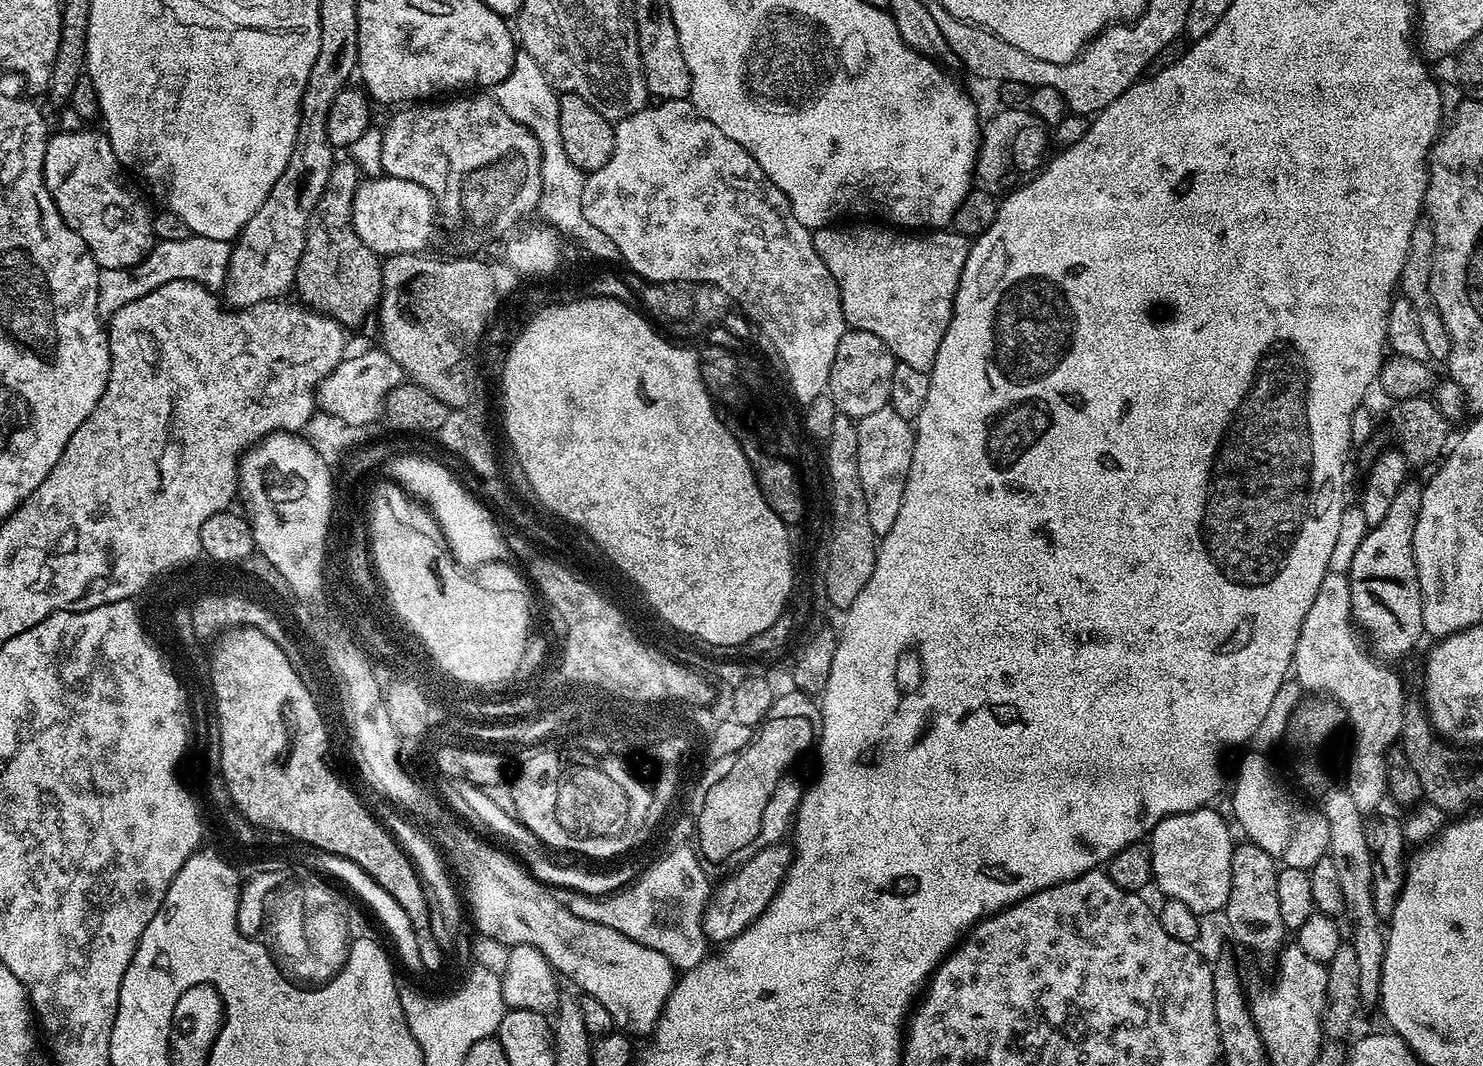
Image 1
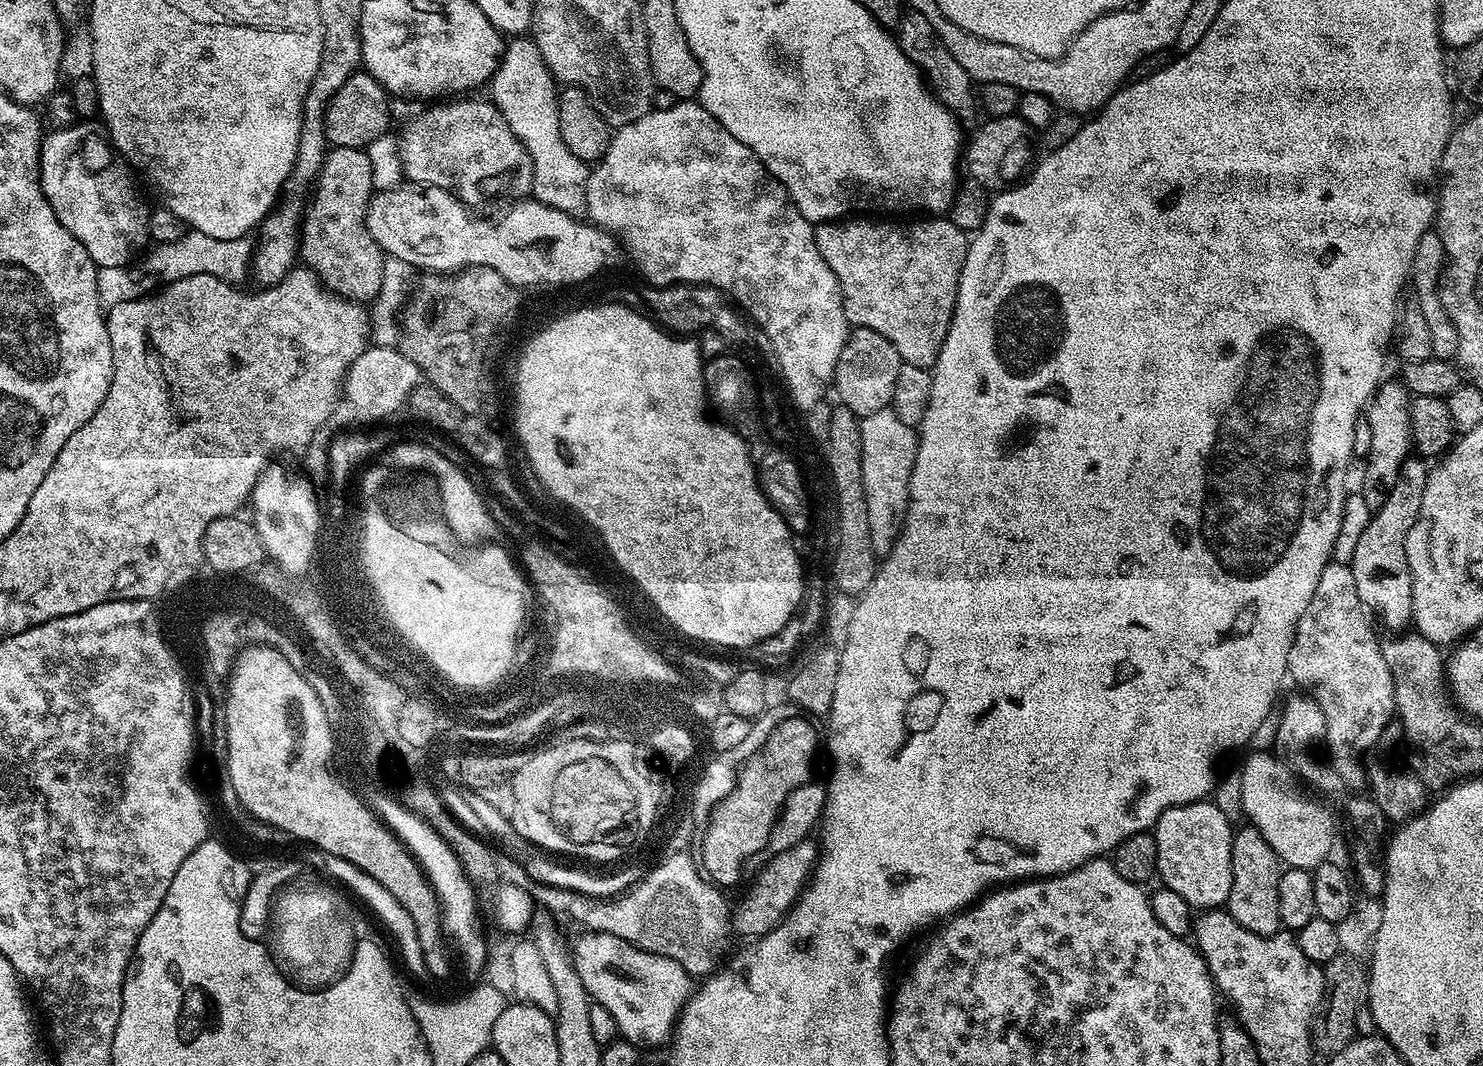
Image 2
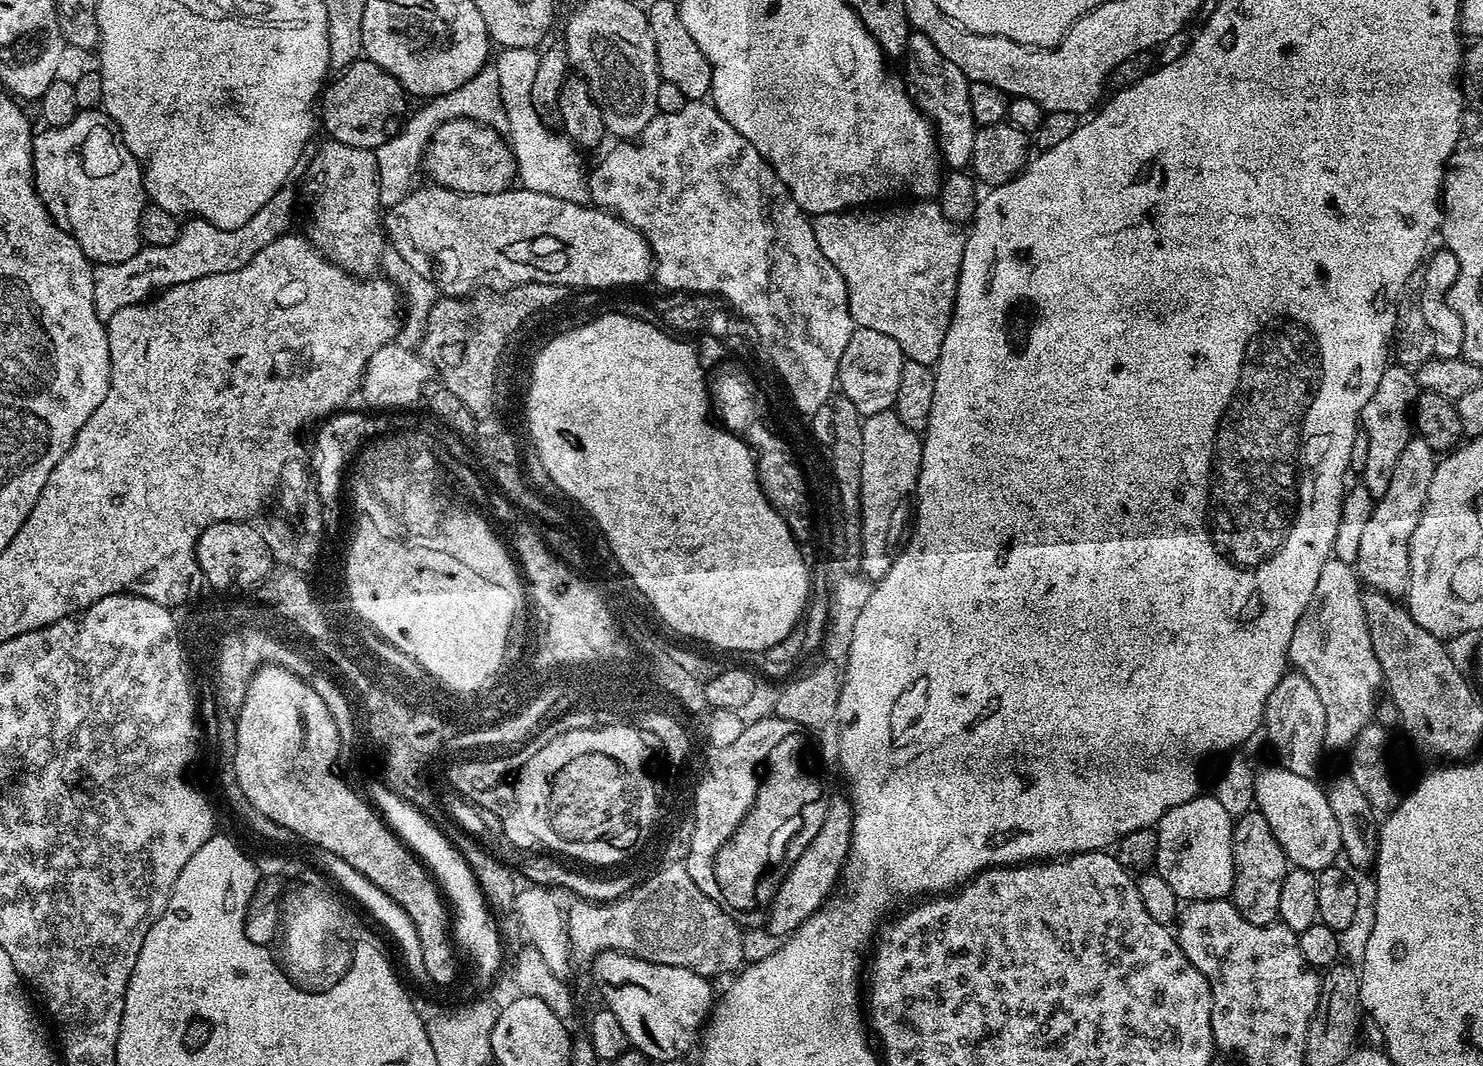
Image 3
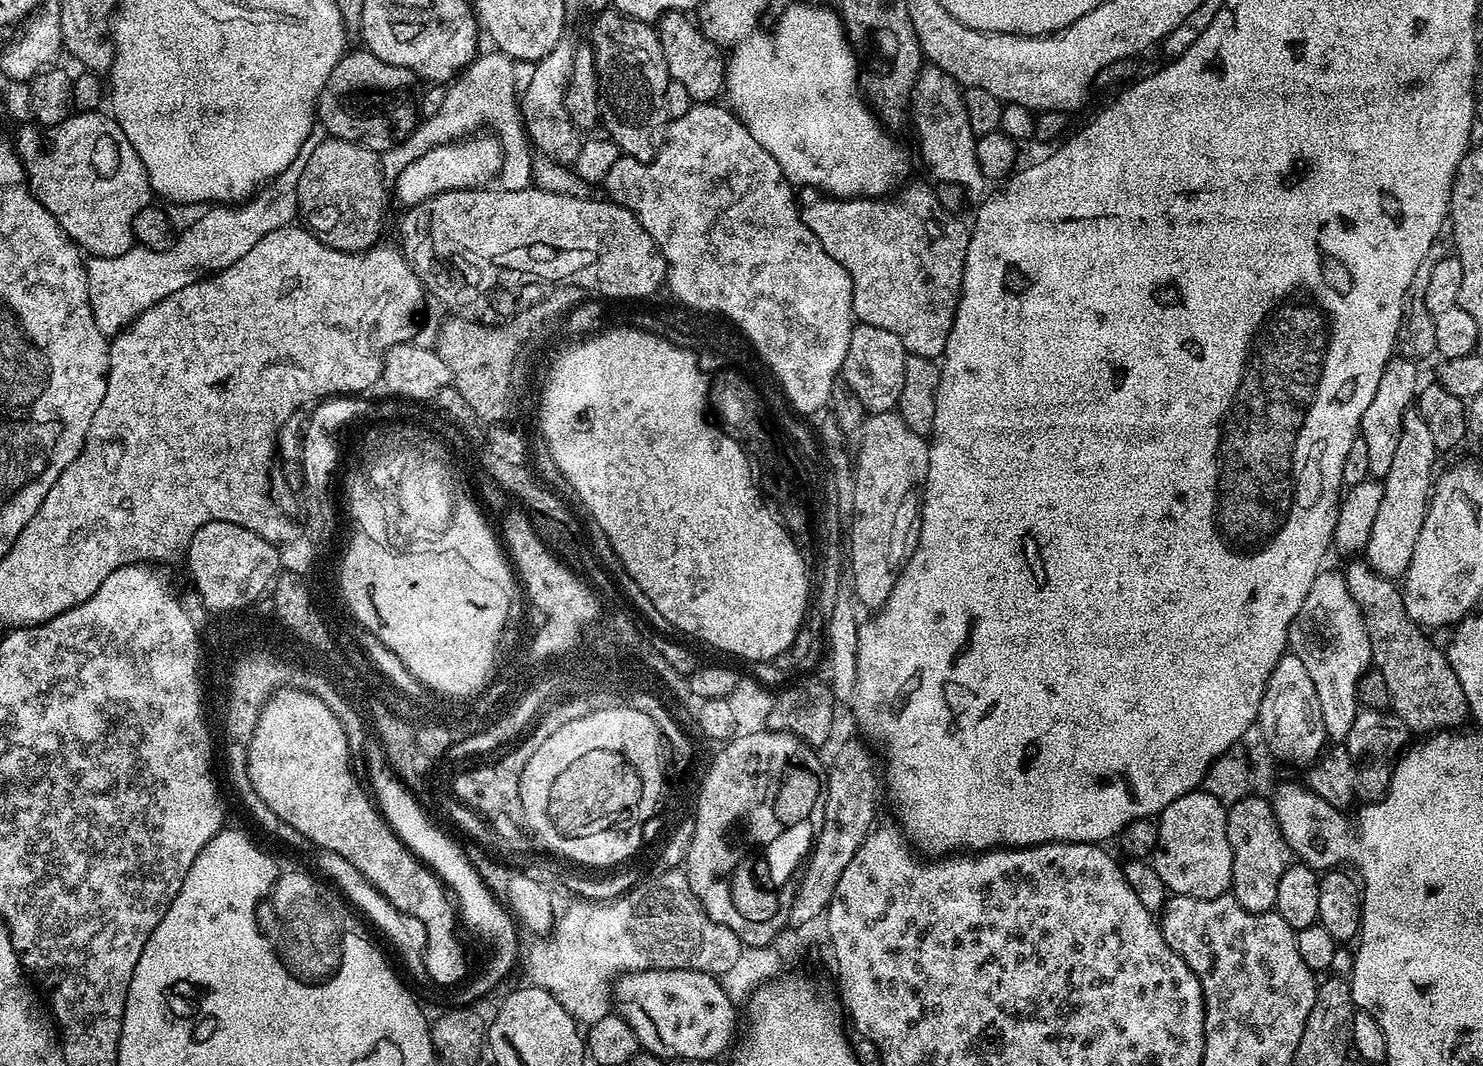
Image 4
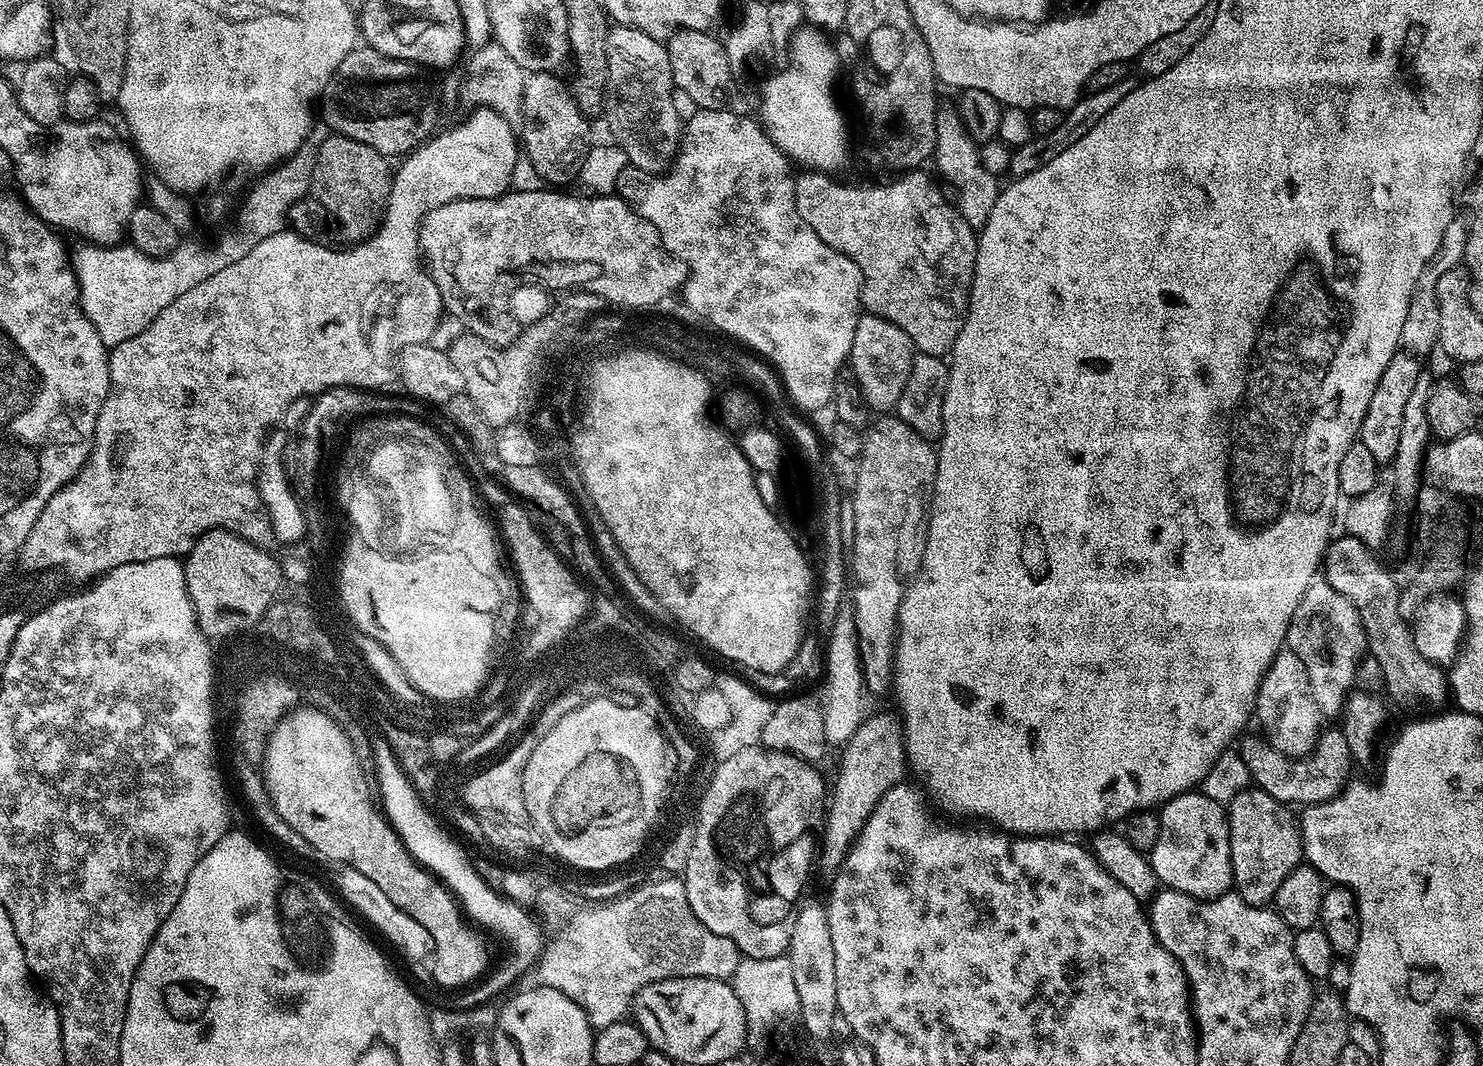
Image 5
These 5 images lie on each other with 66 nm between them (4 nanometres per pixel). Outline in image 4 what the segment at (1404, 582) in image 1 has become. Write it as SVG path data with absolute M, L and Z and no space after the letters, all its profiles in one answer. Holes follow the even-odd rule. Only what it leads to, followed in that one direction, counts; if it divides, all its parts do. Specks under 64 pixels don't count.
M1415 407L1408 408L1402 418L1402 438L1398 438L1390 474L1382 477L1384 493L1380 513L1374 518L1372 534L1366 541L1367 562L1380 576L1400 578L1408 571L1410 558L1414 558L1414 542L1428 513L1428 501L1434 487L1434 473L1437 471L1436 459L1438 453L1434 437L1430 434L1430 426L1420 411Z

